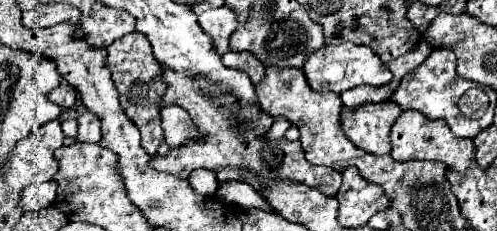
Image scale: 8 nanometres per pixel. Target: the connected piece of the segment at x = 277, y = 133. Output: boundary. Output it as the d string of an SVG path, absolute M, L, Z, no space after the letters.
M274 118L273 124L268 131L268 133L264 136L265 140L273 141L277 139L281 139L284 137L286 130L290 127L290 122L283 118Z

